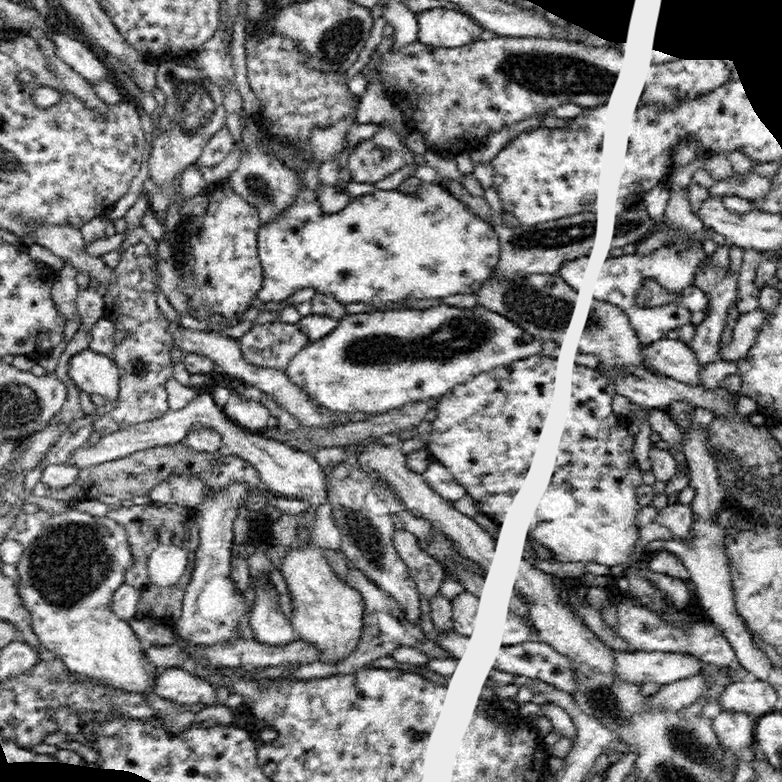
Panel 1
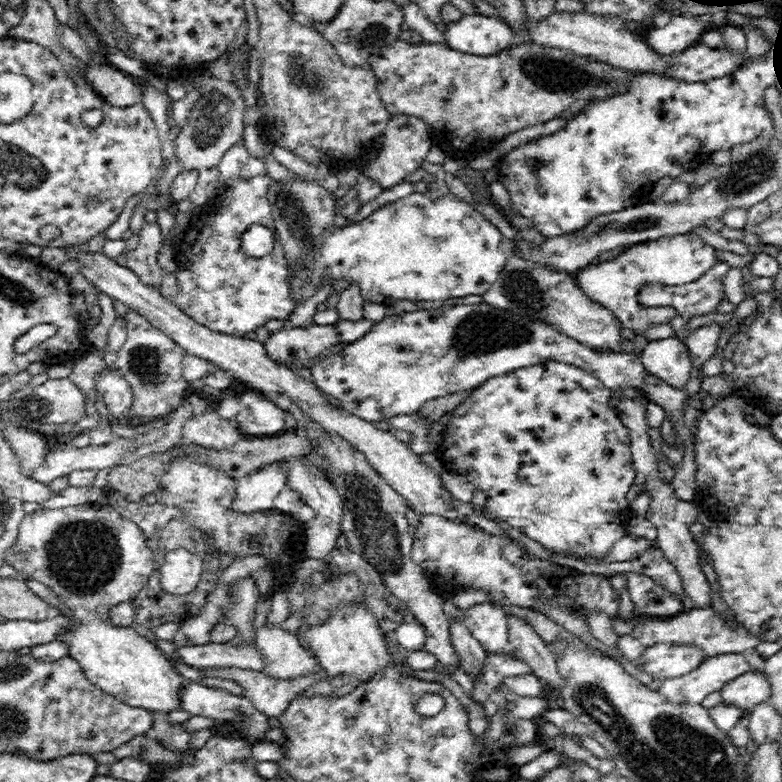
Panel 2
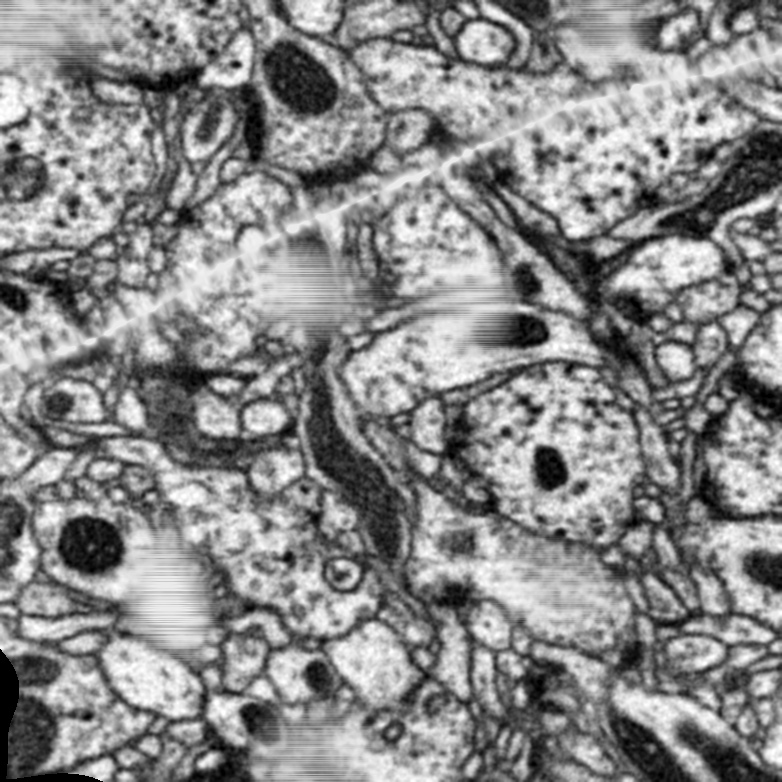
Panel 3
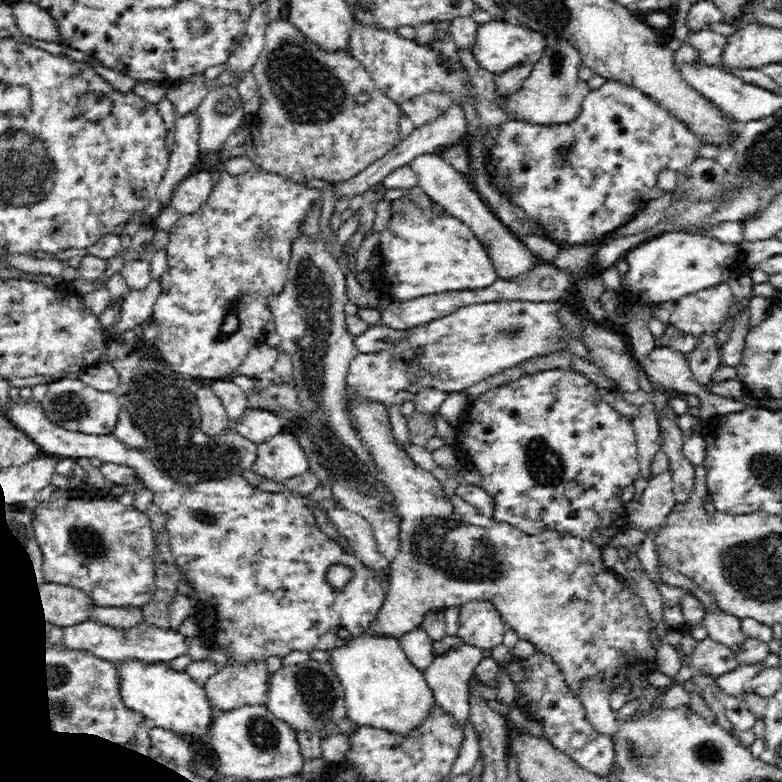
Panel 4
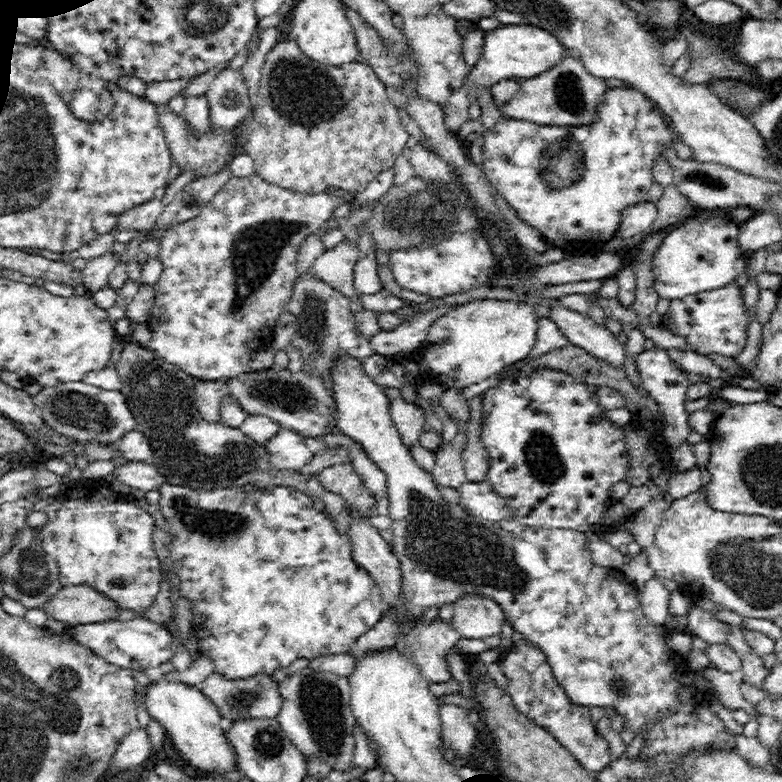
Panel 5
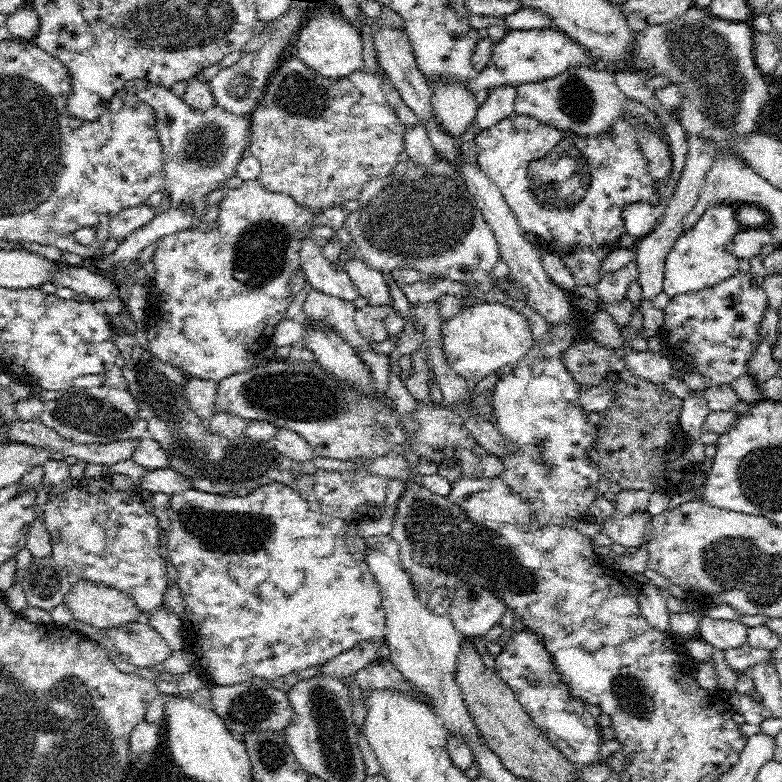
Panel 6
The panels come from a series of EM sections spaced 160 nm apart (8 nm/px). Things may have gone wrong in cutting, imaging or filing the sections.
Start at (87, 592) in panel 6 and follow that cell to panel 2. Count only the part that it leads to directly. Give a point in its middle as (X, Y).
(15, 600)

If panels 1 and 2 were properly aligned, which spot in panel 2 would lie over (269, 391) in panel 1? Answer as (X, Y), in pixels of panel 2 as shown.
(288, 396)

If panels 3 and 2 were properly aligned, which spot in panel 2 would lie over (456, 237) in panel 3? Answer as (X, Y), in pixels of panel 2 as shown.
(450, 240)

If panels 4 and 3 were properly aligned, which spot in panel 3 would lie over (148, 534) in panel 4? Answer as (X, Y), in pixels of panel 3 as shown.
(154, 531)

